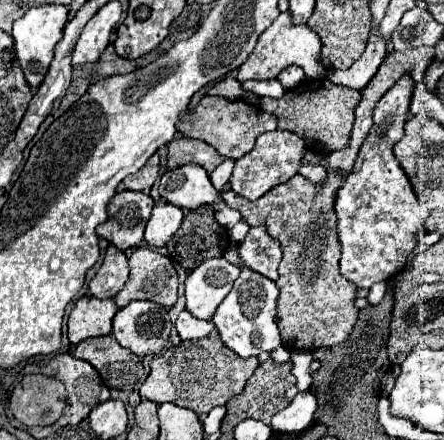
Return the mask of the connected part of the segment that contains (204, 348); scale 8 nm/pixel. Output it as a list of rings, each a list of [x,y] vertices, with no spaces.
[[[217,329],[209,333],[209,337],[181,341],[173,345],[165,353],[157,355],[151,361],[151,373],[139,389],[141,399],[149,399],[155,403],[175,403],[179,407],[191,409],[197,415],[207,415],[213,407],[225,405],[233,395],[241,393],[247,379],[253,375],[259,365],[257,357],[241,359],[219,339]]]

